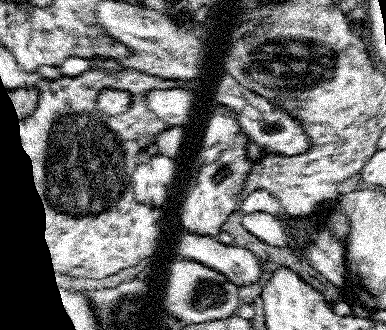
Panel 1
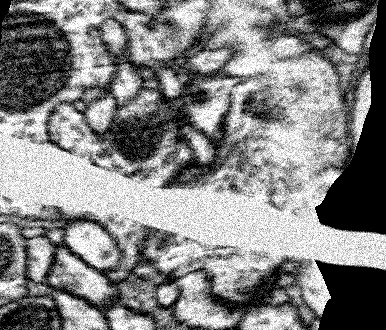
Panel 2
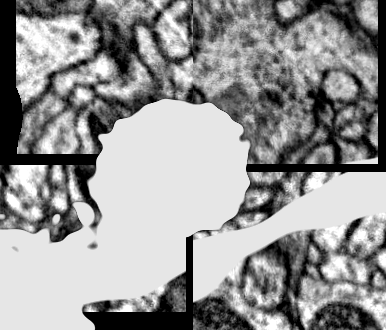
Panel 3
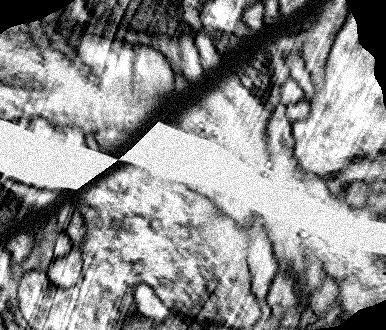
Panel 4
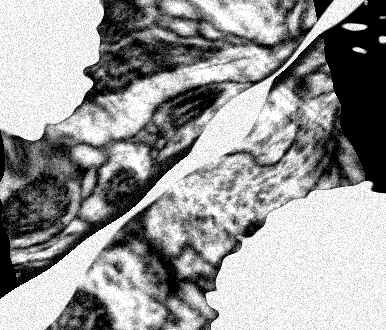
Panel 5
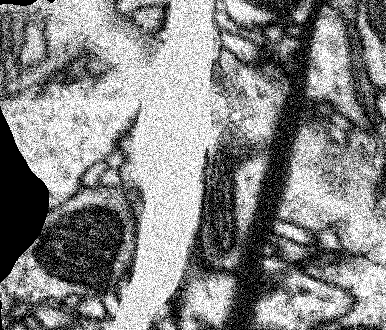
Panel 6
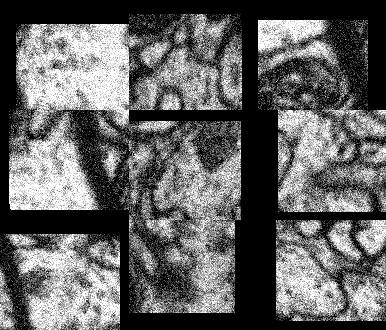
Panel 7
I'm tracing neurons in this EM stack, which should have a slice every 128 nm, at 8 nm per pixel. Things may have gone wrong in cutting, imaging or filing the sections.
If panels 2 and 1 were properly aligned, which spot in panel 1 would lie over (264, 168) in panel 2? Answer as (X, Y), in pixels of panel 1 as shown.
(306, 138)

